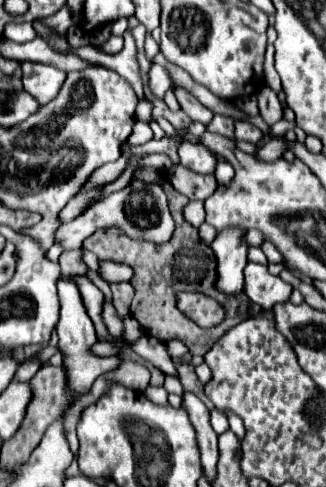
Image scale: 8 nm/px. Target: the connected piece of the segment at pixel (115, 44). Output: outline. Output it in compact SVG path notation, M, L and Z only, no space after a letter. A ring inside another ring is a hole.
M110 36L110 40L106 40L104 44L100 44L100 48L108 54L118 54L124 46L124 38L122 36Z

